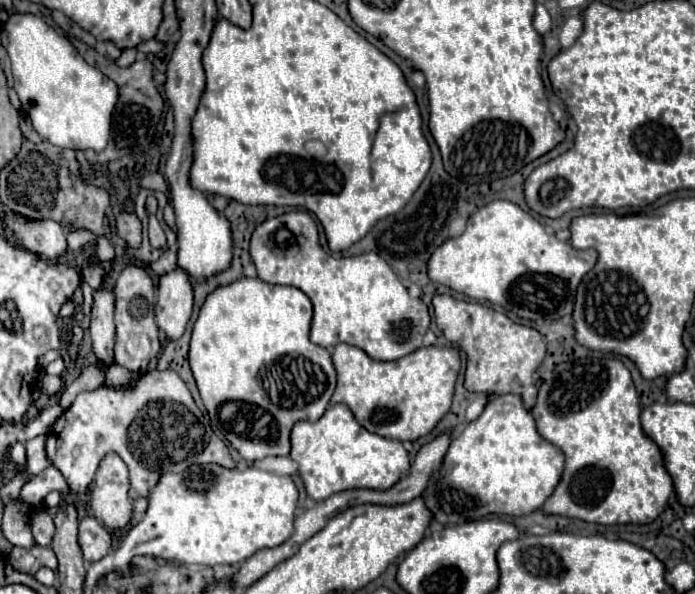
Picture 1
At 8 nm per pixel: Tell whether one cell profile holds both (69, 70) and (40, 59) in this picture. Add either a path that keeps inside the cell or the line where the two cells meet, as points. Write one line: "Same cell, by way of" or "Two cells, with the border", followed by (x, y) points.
Same cell, by way of (40, 61)

